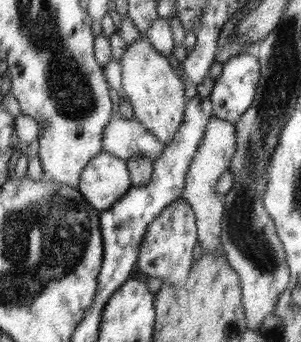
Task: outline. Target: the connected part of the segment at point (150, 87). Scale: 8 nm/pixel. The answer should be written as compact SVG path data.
M145 34L139 36L137 43L125 46L121 57L123 92L133 107L134 118L146 125L163 144L173 142L179 127L182 126L183 114L186 114L183 82L173 70L169 60L155 50Z

